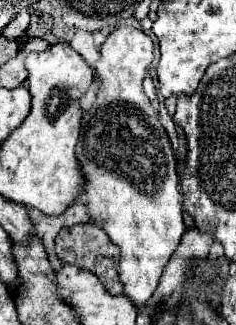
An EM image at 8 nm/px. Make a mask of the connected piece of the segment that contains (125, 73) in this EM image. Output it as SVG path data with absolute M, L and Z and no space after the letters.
M134 27L114 29L102 45L102 57L96 63L96 75L102 79L96 105L82 119L82 139L76 147L76 157L88 179L86 203L90 209L90 221L106 231L106 235L120 247L120 277L124 283L124 293L132 299L136 307L142 307L150 299L162 269L166 267L170 255L176 251L180 237L186 227L182 221L182 205L178 193L176 161L164 127L160 125L158 113L144 93L144 77L154 59L152 39Z

